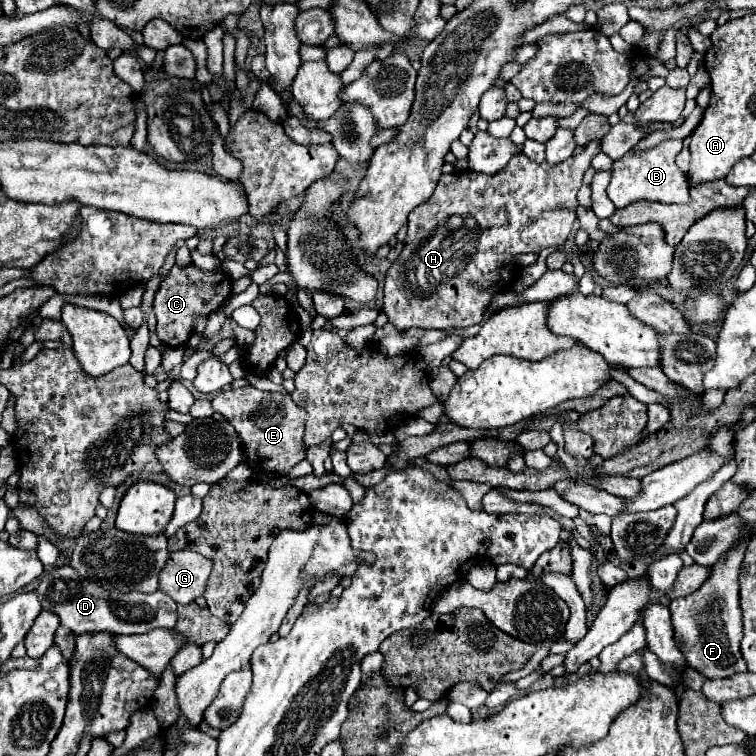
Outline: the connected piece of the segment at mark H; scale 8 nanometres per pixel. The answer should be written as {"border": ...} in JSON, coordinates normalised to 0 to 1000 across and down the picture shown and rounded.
{"border":[[[783,187],[767,205],[757,205],[738,218],[712,218],[693,202],[685,202],[672,213],[669,224],[656,231],[640,231],[622,224],[585,231],[571,261],[540,284],[534,329],[511,361],[505,411],[511,414],[513,425],[526,438],[540,438],[545,433],[601,435],[632,430],[653,390],[677,380],[684,353],[680,347],[683,337],[714,335],[722,327],[735,327],[749,319],[762,292],[762,255],[783,208],[791,200],[794,189]]]}

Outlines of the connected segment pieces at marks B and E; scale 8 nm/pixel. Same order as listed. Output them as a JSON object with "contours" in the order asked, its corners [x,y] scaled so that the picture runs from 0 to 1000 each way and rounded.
{"contours":[[[[884,184],[849,202],[828,202],[810,218],[810,239],[804,245],[804,261],[823,276],[839,266],[870,266],[870,269],[913,269],[910,237],[892,216],[892,208],[902,197],[902,184]]],[[[339,512],[299,515],[280,528],[286,546],[296,549],[302,560],[323,583],[323,599],[336,620],[352,615],[354,626],[378,626],[392,612],[405,607],[405,591],[399,589],[405,544],[397,541],[384,522],[344,517]]]]}

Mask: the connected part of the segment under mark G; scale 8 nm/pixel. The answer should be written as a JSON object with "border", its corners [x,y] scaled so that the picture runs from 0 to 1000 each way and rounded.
{"border":[[[251,726],[225,731],[220,750],[209,758],[209,779],[225,787],[233,798],[249,800],[270,784],[278,755],[280,742]]]}

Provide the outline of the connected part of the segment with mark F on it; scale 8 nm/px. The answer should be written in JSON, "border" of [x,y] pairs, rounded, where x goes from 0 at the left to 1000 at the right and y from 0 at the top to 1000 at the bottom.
{"border":[[[987,726],[966,729],[942,753],[929,779],[910,790],[897,790],[886,795],[886,811],[892,821],[892,845],[907,869],[907,877],[926,888],[937,898],[958,898],[971,890],[987,890],[987,874],[979,866],[981,848],[981,808],[976,787],[976,758],[981,750]]]}

